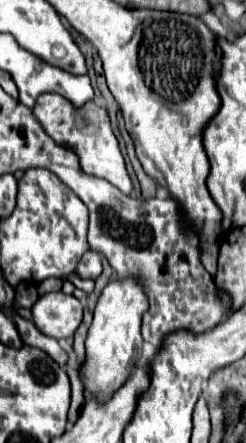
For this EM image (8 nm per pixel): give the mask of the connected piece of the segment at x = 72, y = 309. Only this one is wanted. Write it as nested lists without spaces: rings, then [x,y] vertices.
[[[45,293],[31,307],[33,323],[43,335],[55,339],[73,337],[75,329],[83,319],[83,307],[73,295],[65,293]]]

